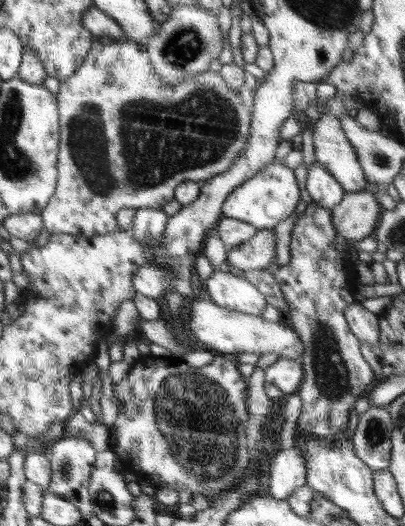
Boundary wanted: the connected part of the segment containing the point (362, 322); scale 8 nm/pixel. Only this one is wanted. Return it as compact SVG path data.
M358 301L343 311L350 332L363 342L376 343L379 340L379 315L365 309Z

